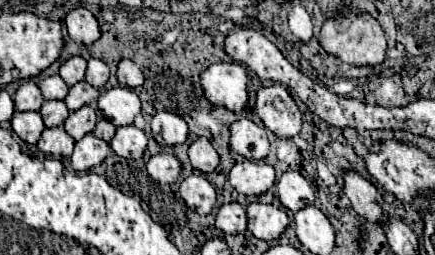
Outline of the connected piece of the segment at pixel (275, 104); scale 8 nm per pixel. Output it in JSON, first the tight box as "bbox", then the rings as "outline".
{"bbox":[255,83,301,139],"outline":[[[279,83],[261,87],[257,91],[255,113],[277,137],[289,139],[301,131],[301,111],[287,89]]]}

